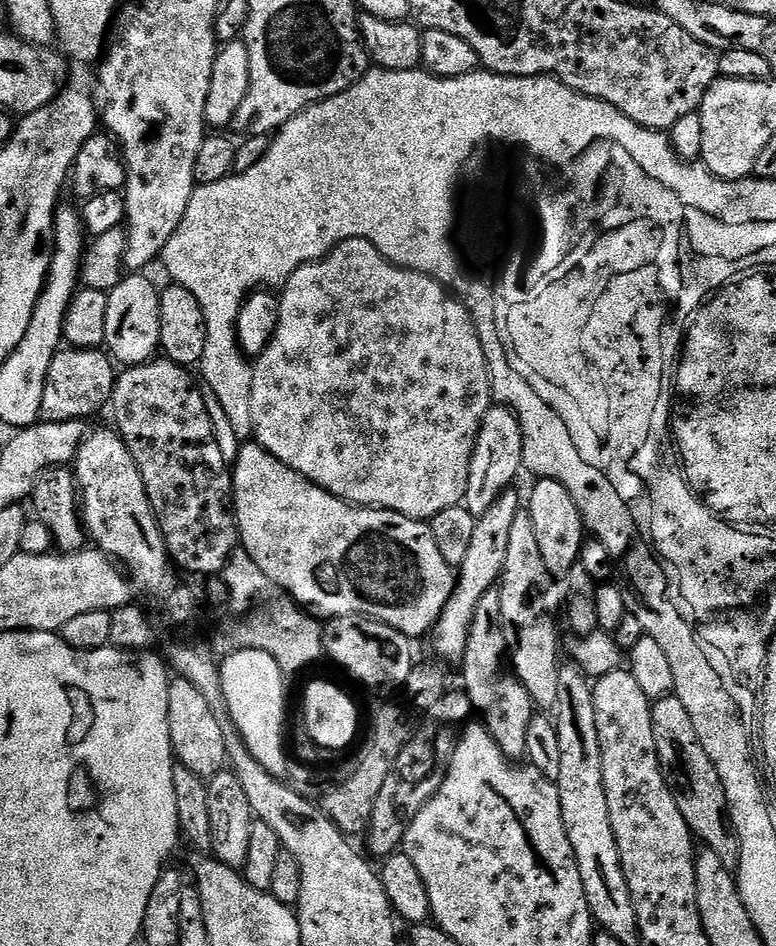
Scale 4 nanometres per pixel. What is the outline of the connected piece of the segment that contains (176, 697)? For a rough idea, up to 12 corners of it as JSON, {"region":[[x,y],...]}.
{"region":[[188,680],[168,689],[168,729],[185,773],[221,771],[224,732]]}

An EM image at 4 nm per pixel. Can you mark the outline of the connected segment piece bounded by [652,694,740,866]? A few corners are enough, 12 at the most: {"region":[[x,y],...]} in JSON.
{"region":[[652,704],[664,775],[688,829],[724,864],[740,840],[686,706]]}

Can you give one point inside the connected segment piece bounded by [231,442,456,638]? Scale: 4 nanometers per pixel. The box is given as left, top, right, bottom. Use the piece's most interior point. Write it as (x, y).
(340, 559)

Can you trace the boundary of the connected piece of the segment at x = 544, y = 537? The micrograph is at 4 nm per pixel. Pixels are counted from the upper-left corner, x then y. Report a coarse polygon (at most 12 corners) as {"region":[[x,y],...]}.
{"region":[[557,480],[535,481],[526,512],[548,573],[580,562],[584,519]]}

